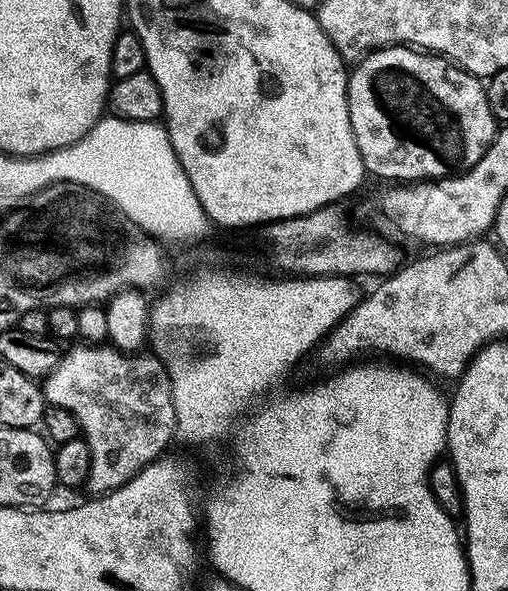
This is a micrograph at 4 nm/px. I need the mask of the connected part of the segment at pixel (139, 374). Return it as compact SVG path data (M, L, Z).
M78 343L75 349L66 349L63 352L61 359L58 361L58 365L44 378L44 392L46 400L51 406L56 408L63 408L64 411L71 412L75 416L75 419L79 423L81 429L81 436L88 443L88 447L92 451L92 467L90 468L90 474L85 483L87 490L94 495L101 495L104 493L111 493L113 489L119 489L124 483L128 483L138 472L144 467L148 467L153 461L159 460L167 452L166 449L170 445L170 440L175 440L176 426L174 423L174 400L172 399L172 387L170 386L170 380L168 379L168 371L162 365L162 360L155 357L153 352L139 351L133 355L129 353L122 353L118 349L115 349L113 345L109 343L103 343L100 345L92 345L89 343Z

